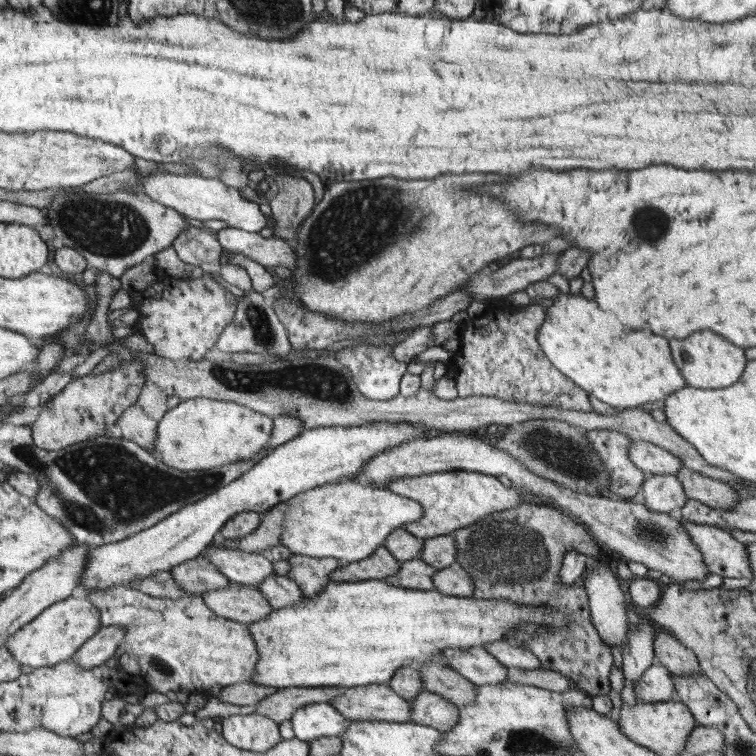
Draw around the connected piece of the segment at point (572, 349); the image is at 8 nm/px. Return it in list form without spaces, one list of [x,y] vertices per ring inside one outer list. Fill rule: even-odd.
[[[559,292],[557,300],[547,308],[547,318],[539,328],[537,342],[561,374],[571,378],[589,396],[619,410],[665,400],[687,386],[671,358],[671,348],[661,336],[625,330],[615,314],[603,312],[595,300],[585,300],[581,294],[565,296]]]

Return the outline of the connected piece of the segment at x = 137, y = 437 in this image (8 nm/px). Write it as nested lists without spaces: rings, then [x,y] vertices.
[[[131,404],[123,416],[119,418],[119,424],[121,428],[121,436],[125,440],[131,440],[131,442],[137,442],[141,448],[145,448],[149,454],[151,450],[155,448],[155,440],[157,440],[157,424],[153,418],[149,418],[139,406]]]

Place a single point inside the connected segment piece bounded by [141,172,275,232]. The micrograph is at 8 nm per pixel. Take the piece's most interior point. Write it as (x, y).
(196, 197)

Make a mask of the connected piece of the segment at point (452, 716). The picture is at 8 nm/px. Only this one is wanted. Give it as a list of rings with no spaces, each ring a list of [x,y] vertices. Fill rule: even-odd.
[[[423,690],[415,700],[409,700],[409,704],[411,704],[413,724],[437,728],[441,734],[453,728],[459,720],[459,706],[455,706],[453,702],[447,702],[439,694],[431,694]]]

